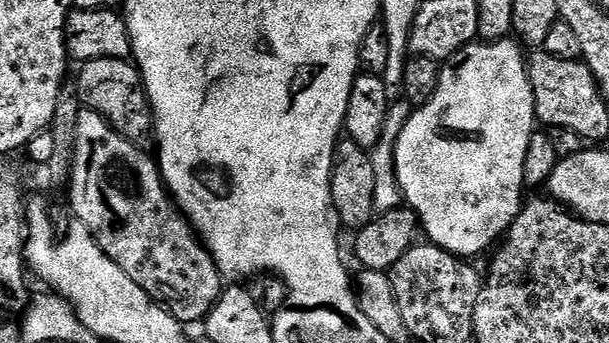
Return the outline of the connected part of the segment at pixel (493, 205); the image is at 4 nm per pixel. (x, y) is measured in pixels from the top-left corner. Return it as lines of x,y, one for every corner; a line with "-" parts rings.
500,39
497,43
474,41
459,53
452,55
450,59
444,60
441,69
441,80
431,97
431,101
427,101
427,105
416,108
410,114
409,119
399,133
396,145
393,147
393,171
397,174
397,183
401,186
404,202
417,216
420,226
424,233
426,231
429,234
430,239
428,240
434,246
441,247
444,251
456,255
457,258
475,259
475,256
489,246
492,248
498,242
498,239
508,232
509,227
513,224
515,217
523,206
523,193
525,193
525,183
523,181
524,158
527,155
527,145
531,145
531,137
535,134
537,126
538,121
535,113
533,90
529,80
527,55
516,42
509,39

